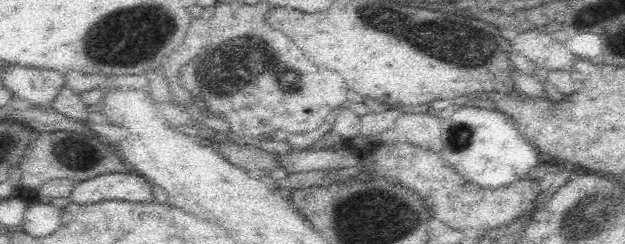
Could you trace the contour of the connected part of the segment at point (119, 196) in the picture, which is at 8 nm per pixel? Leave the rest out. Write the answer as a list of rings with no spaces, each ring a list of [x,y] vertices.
[[[104,173],[73,185],[69,203],[83,205],[104,201],[153,201],[153,185],[133,173]]]

